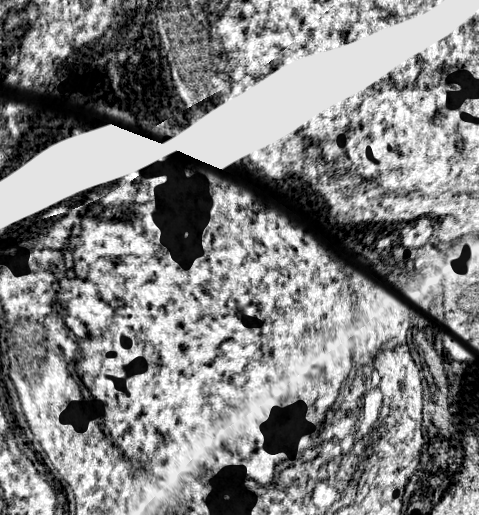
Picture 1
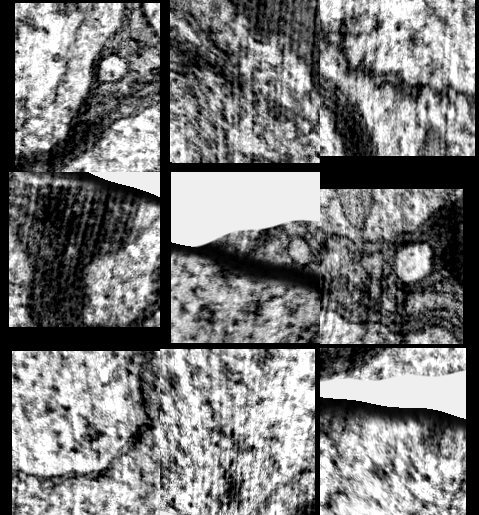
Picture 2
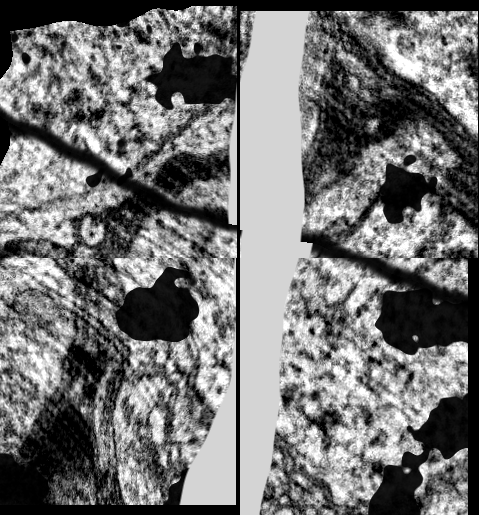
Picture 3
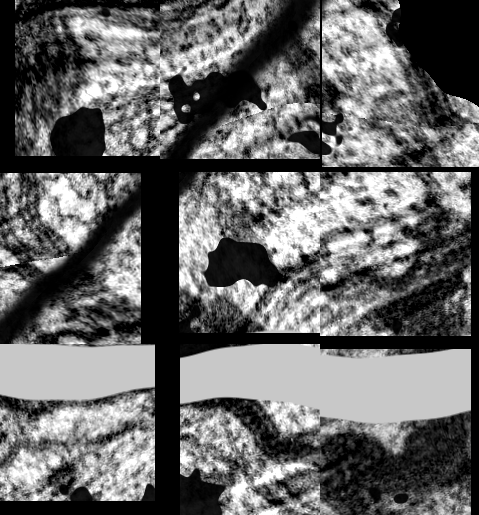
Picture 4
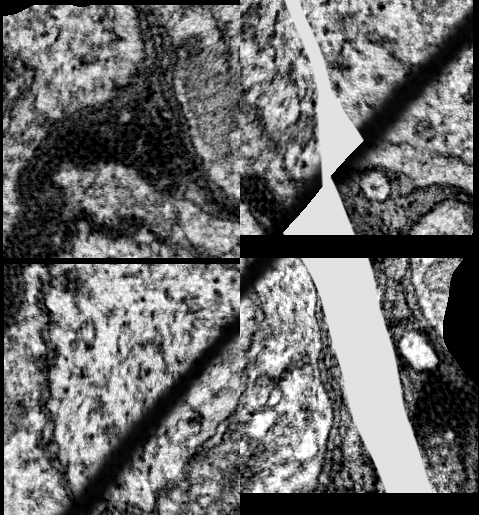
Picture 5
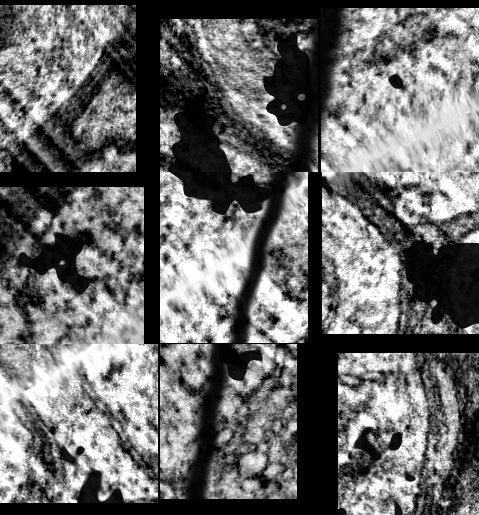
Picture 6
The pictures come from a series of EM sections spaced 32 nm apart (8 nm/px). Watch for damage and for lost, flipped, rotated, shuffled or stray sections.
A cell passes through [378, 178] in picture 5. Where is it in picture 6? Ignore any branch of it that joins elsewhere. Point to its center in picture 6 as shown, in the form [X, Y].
[410, 208]

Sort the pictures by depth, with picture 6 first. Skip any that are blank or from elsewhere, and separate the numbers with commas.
6, 3, 1, 5, 2, 4

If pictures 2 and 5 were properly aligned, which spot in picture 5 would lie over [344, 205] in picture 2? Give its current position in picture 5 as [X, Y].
[435, 264]

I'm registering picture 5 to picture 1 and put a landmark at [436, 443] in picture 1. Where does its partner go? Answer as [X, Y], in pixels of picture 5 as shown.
[342, 470]

